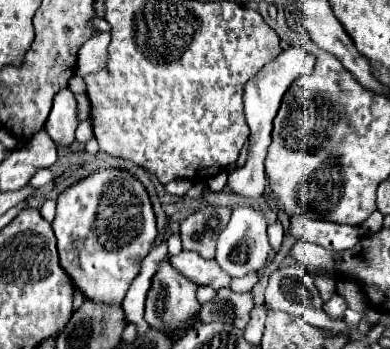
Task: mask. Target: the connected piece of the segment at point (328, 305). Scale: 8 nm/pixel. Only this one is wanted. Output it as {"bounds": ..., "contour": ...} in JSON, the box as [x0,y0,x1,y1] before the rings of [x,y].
{"bounds":[323,292,347,316],"contour":[[[335,292],[335,294],[323,304],[323,308],[325,308],[325,312],[331,314],[331,316],[341,316],[341,314],[345,312],[345,308],[347,308],[347,302],[345,302],[343,296],[339,296],[339,294]]]}

